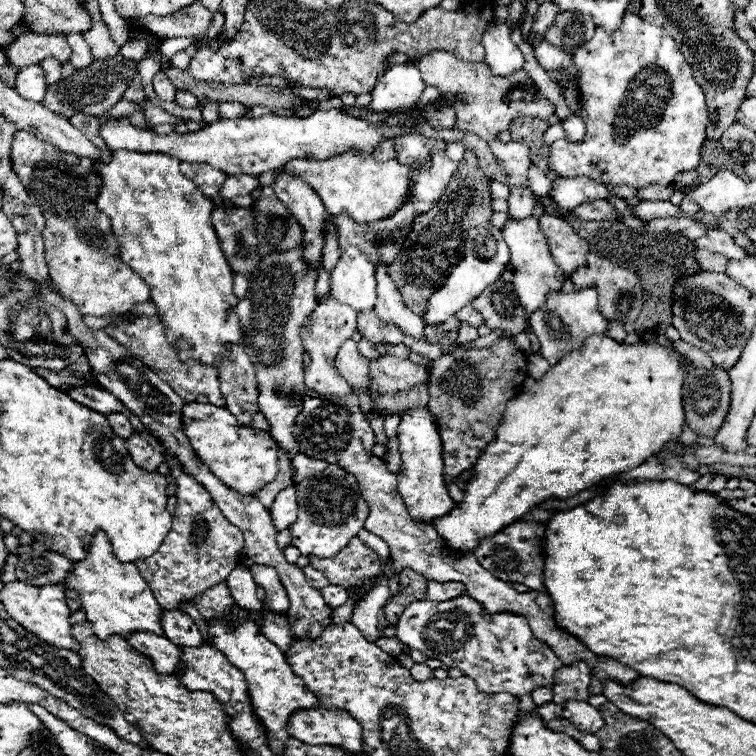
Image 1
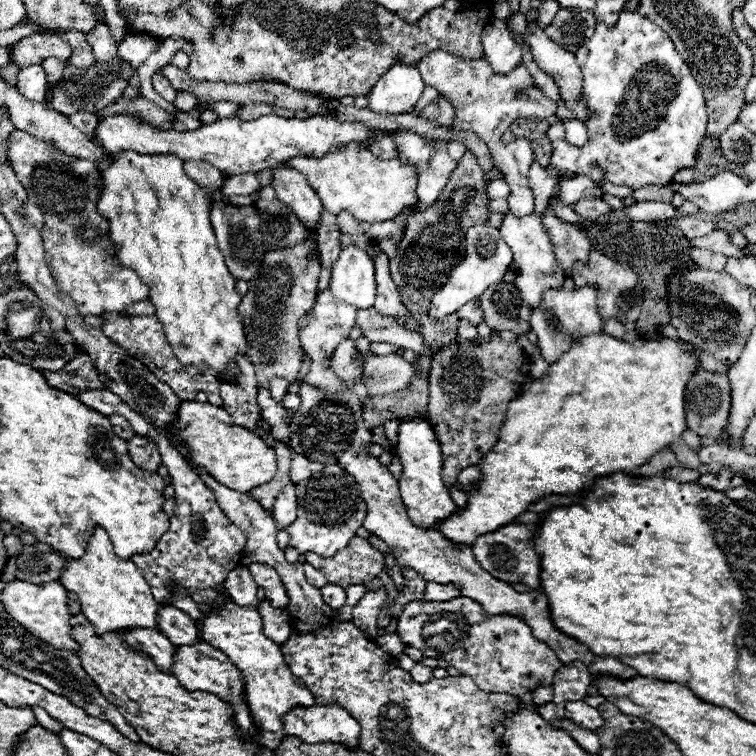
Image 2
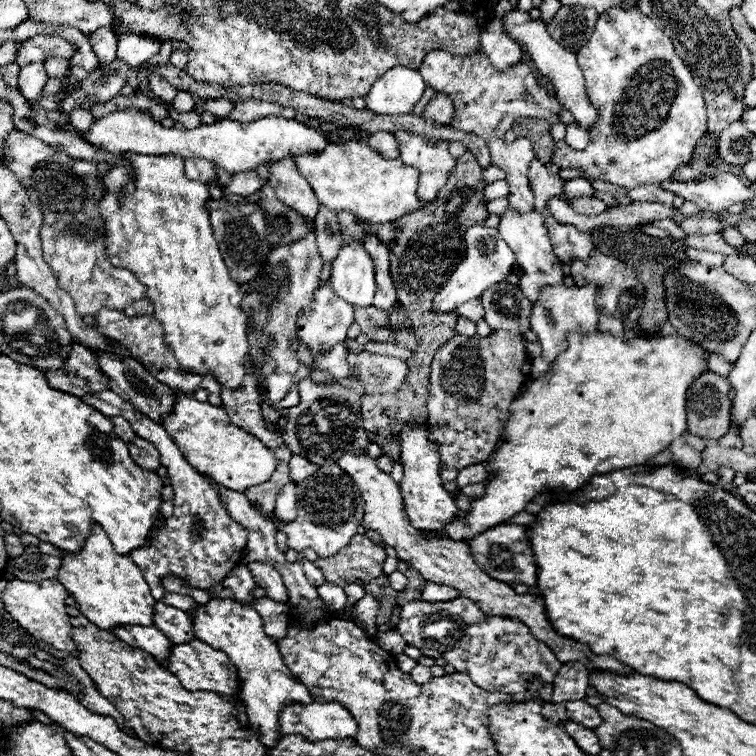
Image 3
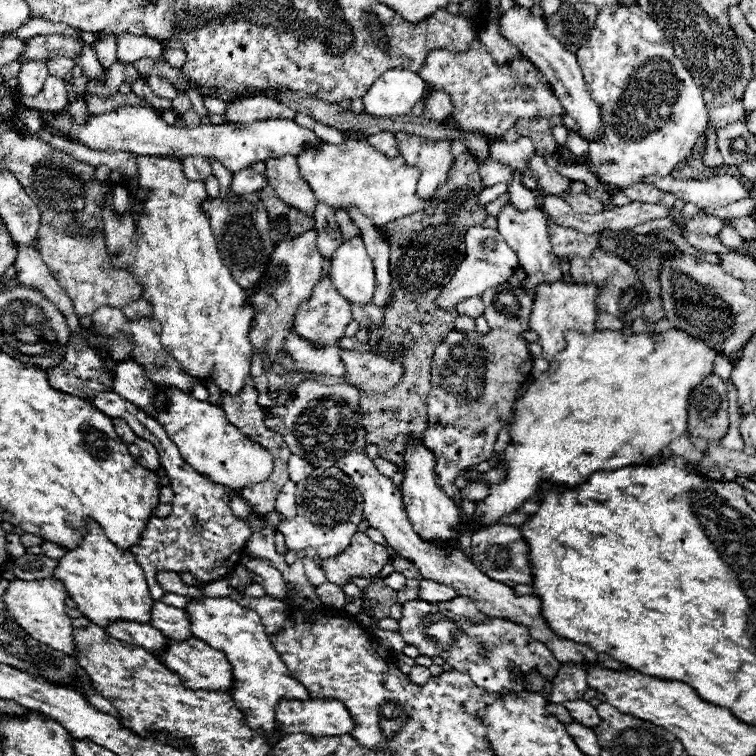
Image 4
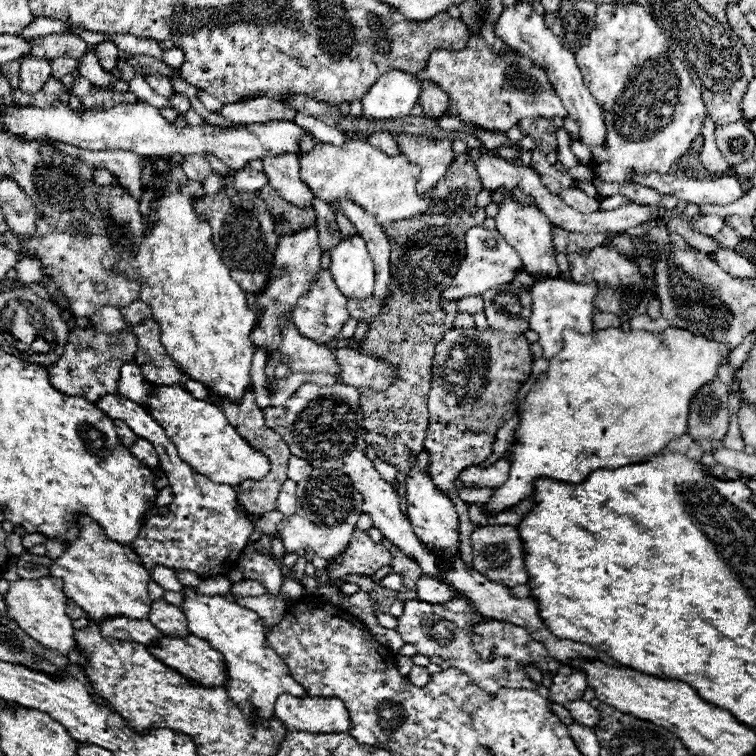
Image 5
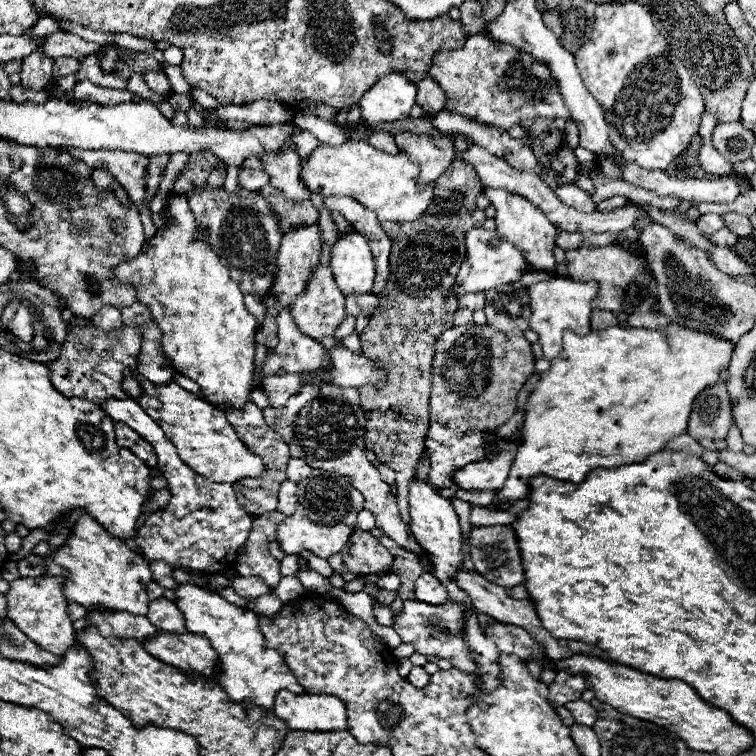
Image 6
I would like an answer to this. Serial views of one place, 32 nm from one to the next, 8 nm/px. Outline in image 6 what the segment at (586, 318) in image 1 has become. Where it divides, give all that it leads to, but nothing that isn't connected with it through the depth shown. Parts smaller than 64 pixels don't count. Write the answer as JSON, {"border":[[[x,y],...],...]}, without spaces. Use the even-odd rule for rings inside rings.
{"border":[[[550,278],[528,286],[532,308],[530,328],[540,336],[538,344],[544,350],[544,358],[552,360],[558,352],[562,352],[562,336],[566,330],[572,330],[582,336],[590,332],[592,298],[596,296],[596,292],[598,292],[596,282],[576,282],[572,278]]]}

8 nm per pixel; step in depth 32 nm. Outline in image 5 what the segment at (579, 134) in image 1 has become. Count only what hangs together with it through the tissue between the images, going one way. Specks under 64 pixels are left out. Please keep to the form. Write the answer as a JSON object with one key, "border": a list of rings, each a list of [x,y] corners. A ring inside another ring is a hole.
{"border":[[[576,142],[576,144],[570,144],[570,148],[572,148],[572,152],[576,154],[576,158],[580,160],[580,164],[590,166],[590,150],[588,150],[584,144]]]}

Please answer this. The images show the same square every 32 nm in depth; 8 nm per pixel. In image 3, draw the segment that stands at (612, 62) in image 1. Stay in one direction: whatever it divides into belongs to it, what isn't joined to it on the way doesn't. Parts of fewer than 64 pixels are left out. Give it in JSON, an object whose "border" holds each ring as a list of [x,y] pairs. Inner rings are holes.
{"border":[[[636,6],[628,10],[610,8],[598,18],[586,48],[580,48],[576,58],[584,72],[588,98],[598,108],[598,124],[590,132],[590,144],[584,152],[574,152],[564,142],[556,142],[552,156],[554,164],[560,168],[582,168],[596,180],[634,188],[638,184],[656,184],[670,178],[680,164],[686,164],[692,158],[694,146],[704,136],[708,122],[704,96],[682,58],[676,56],[670,38],[656,26],[656,22],[652,22],[652,18],[642,16]]]}

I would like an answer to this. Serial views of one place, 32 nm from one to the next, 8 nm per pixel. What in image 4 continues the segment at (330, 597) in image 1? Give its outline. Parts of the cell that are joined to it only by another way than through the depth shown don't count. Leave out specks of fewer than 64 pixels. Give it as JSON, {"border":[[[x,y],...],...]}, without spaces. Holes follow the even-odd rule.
{"border":[[[324,582],[324,584],[316,586],[316,594],[320,596],[320,600],[324,600],[326,606],[332,606],[332,608],[342,608],[346,602],[342,588],[332,582]]]}

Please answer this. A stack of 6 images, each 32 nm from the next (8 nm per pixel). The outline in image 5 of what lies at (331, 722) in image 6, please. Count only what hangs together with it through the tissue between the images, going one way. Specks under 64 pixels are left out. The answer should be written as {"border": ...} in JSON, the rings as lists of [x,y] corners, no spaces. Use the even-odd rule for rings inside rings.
{"border":[[[280,694],[274,704],[274,716],[282,720],[288,730],[304,730],[314,734],[350,732],[350,718],[346,706],[338,698],[298,698]]]}

